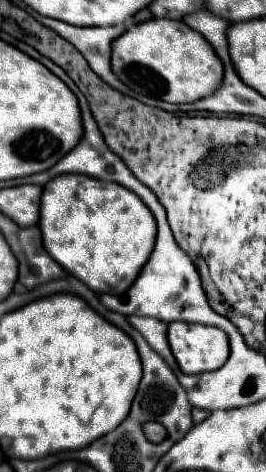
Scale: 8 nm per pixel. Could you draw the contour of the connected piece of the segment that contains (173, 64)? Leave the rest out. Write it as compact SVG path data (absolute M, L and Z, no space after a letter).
M150 18L130 26L112 42L112 70L130 90L172 104L210 96L222 82L222 62L202 34L182 20Z

